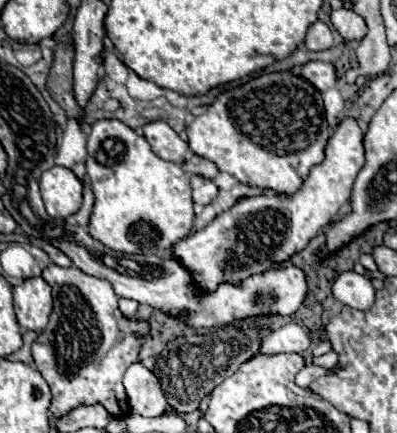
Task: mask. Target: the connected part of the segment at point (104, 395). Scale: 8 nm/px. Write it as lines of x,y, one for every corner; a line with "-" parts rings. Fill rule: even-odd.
49,263
43,269
41,277
53,289
53,313
49,317
45,333
41,333
37,337
31,351
33,351
33,359
35,359
43,379
49,383
51,393
53,393
53,401
51,401
49,411
55,417
61,417
61,415
69,413
73,407
101,403
115,417
127,415
129,407
127,407
125,389
123,389
121,379
123,379
123,373
127,371
127,367
137,361
137,355
139,355
139,349
141,349
141,343
143,343
143,335
149,331
149,323
131,321
131,319
123,317
121,311
117,309
119,297
115,295
111,285
103,279
85,275
75,265
59,267
55,263

